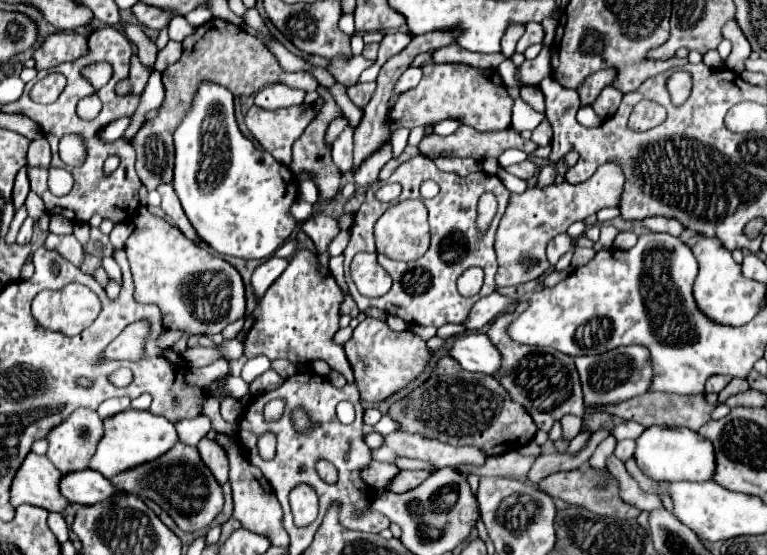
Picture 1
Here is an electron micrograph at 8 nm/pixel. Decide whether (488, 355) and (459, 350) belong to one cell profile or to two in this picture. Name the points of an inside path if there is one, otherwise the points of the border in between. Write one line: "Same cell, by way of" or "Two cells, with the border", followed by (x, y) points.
Same cell, by way of (484, 355)

